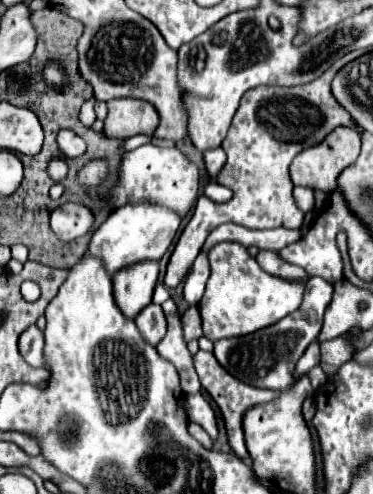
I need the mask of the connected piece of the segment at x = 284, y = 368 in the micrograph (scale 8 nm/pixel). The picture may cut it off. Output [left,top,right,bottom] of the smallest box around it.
[214,278,332,390]

